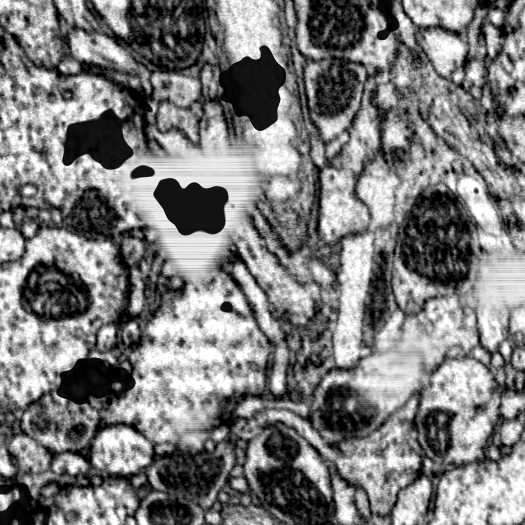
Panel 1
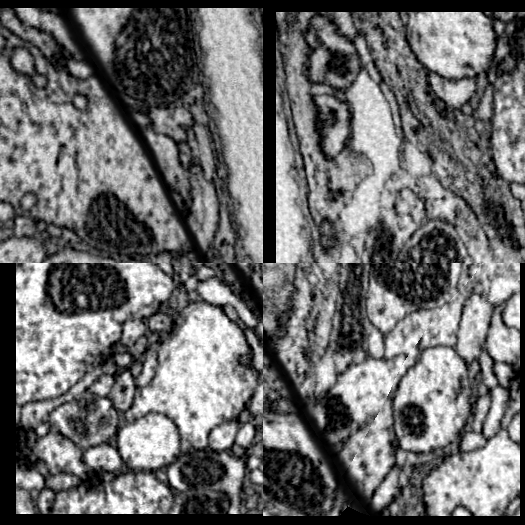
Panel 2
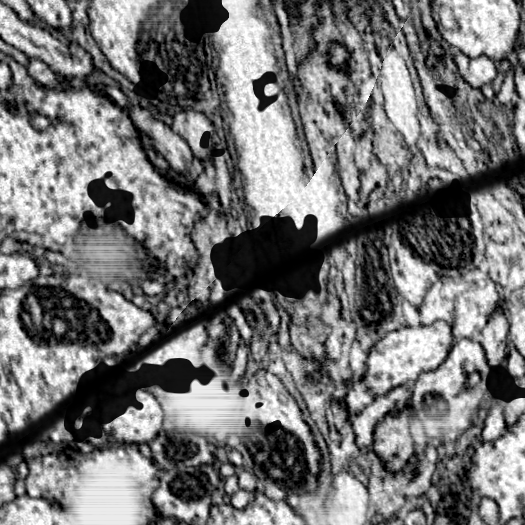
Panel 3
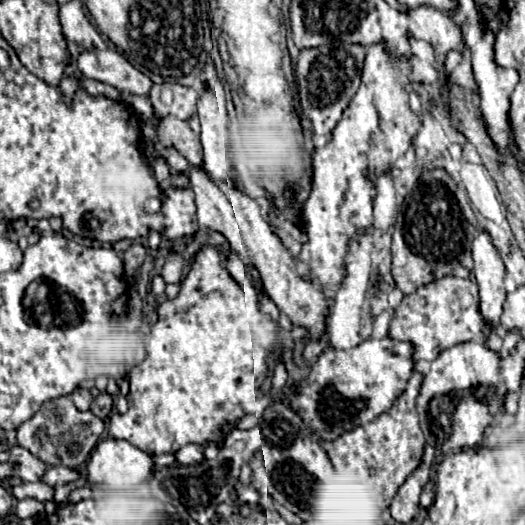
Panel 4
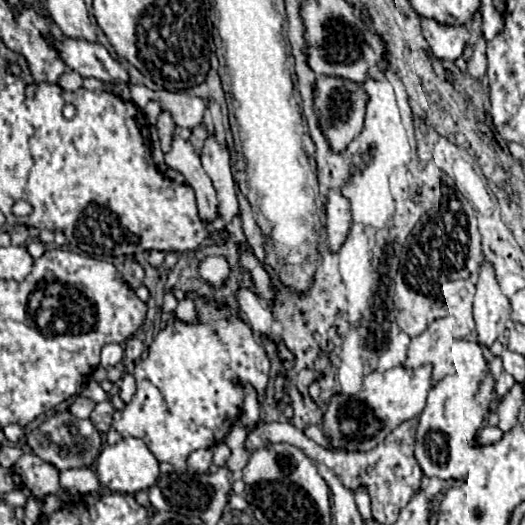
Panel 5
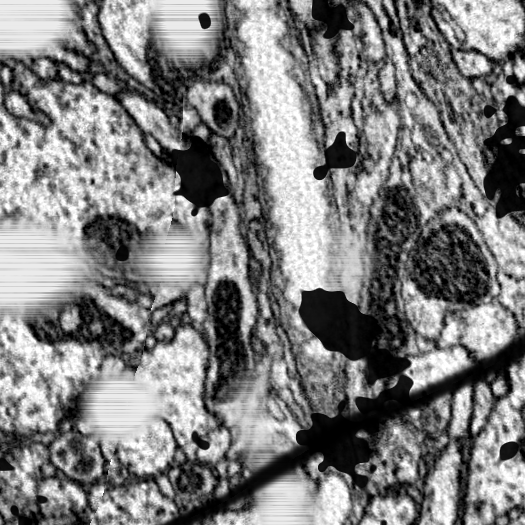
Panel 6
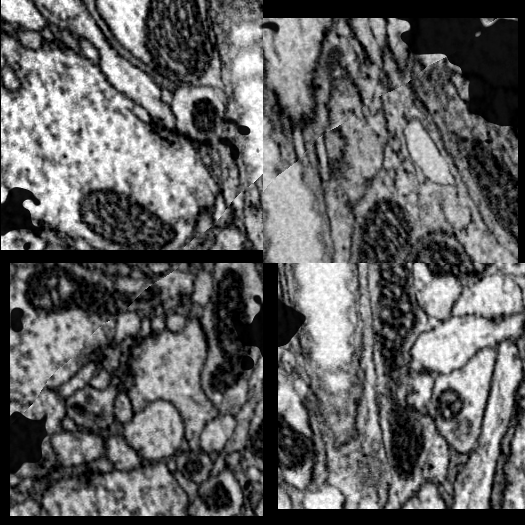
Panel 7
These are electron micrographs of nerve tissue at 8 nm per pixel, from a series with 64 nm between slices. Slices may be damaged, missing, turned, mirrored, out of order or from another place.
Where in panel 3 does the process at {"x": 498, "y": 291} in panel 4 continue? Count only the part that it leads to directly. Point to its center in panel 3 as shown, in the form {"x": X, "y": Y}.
{"x": 495, "y": 336}

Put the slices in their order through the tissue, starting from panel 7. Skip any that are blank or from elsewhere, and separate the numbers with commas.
7, 6, 3, 2, 5, 1, 4

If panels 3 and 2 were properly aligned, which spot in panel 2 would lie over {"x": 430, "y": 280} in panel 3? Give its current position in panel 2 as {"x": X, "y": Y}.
{"x": 400, "y": 316}

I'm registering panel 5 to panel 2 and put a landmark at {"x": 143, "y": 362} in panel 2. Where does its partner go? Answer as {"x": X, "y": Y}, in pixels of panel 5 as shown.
{"x": 122, "y": 388}

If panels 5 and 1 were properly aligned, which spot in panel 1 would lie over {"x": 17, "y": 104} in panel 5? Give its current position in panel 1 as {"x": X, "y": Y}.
{"x": 15, "y": 87}

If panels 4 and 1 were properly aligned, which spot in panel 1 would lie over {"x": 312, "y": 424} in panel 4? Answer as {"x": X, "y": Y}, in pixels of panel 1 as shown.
{"x": 313, "y": 438}

